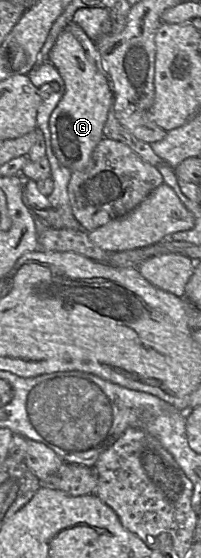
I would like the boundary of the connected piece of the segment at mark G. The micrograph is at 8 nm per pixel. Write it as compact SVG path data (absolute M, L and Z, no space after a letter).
M63 30L58 35L47 61L56 68L63 81L62 97L49 118L50 144L60 163L72 172L80 171L88 165L95 147L105 138L103 127L114 103L112 87L69 31Z

